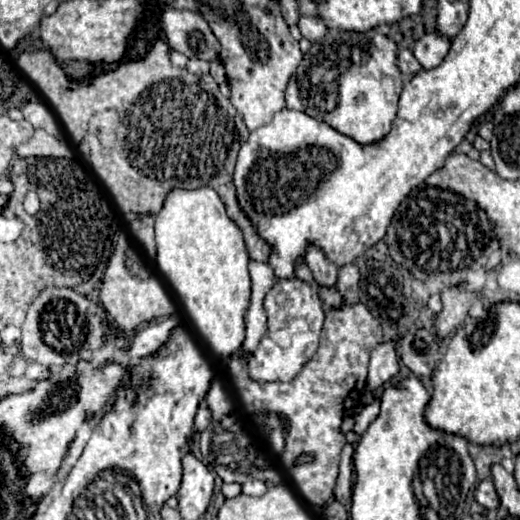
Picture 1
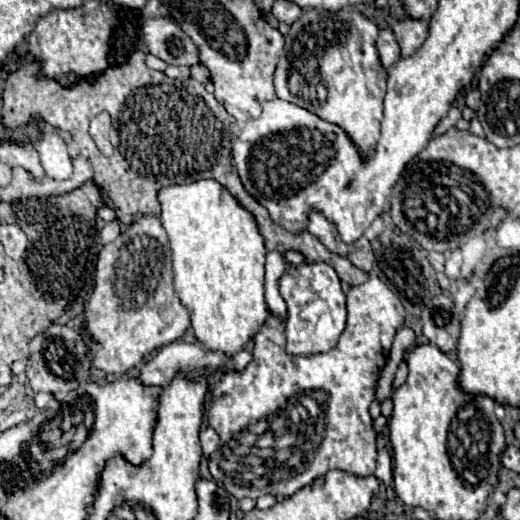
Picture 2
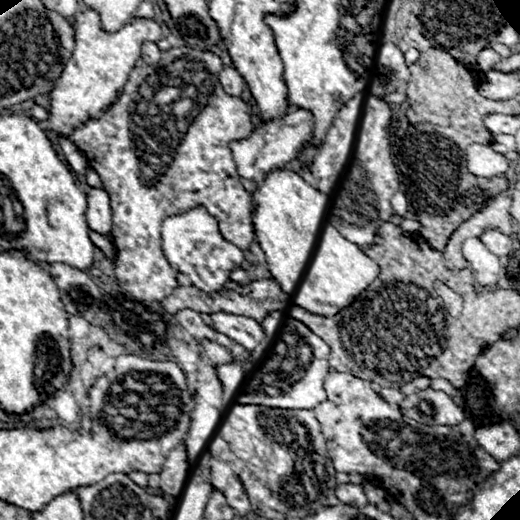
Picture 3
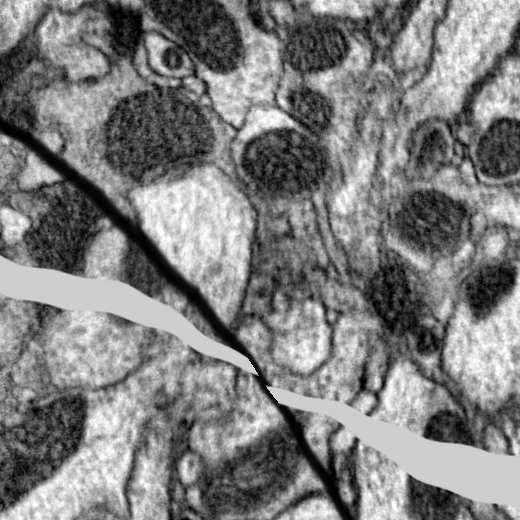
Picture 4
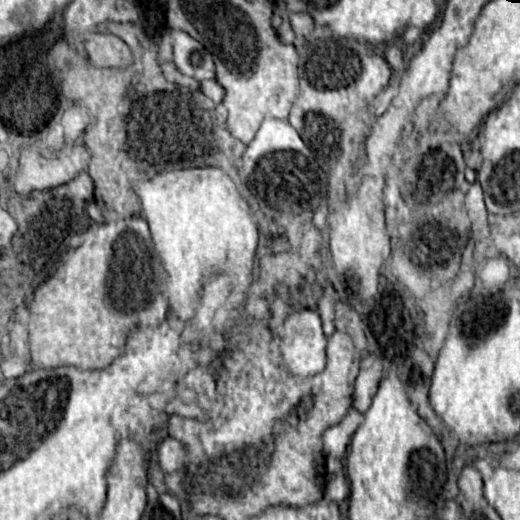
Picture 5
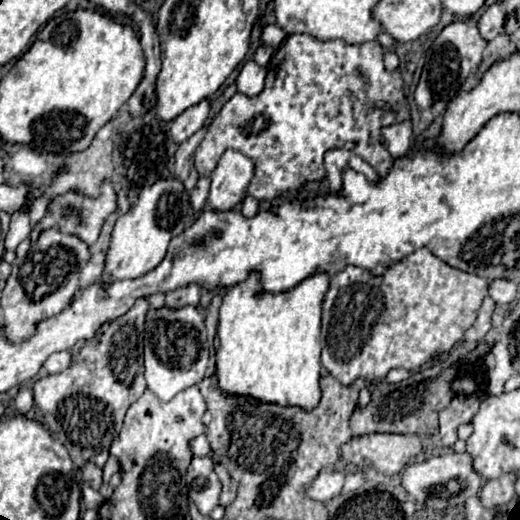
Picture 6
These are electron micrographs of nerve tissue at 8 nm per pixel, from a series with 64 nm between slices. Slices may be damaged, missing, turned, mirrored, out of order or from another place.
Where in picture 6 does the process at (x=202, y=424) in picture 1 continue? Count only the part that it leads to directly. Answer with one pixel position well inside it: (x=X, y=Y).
(x=395, y=137)

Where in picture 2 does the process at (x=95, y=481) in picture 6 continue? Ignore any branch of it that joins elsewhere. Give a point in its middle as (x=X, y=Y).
(x=285, y=12)

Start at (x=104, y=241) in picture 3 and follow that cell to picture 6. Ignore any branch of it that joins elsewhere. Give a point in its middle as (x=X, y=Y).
(x=187, y=123)

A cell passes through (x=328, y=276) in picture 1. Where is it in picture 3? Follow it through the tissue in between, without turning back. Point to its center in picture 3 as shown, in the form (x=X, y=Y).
(x=248, y=333)

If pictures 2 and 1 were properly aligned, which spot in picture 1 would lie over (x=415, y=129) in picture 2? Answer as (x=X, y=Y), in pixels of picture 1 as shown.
(x=424, y=154)

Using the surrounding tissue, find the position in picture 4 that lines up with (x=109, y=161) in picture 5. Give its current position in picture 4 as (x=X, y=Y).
(x=92, y=172)

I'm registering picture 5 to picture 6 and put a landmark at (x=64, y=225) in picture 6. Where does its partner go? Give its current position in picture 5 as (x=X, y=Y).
(x=435, y=228)

